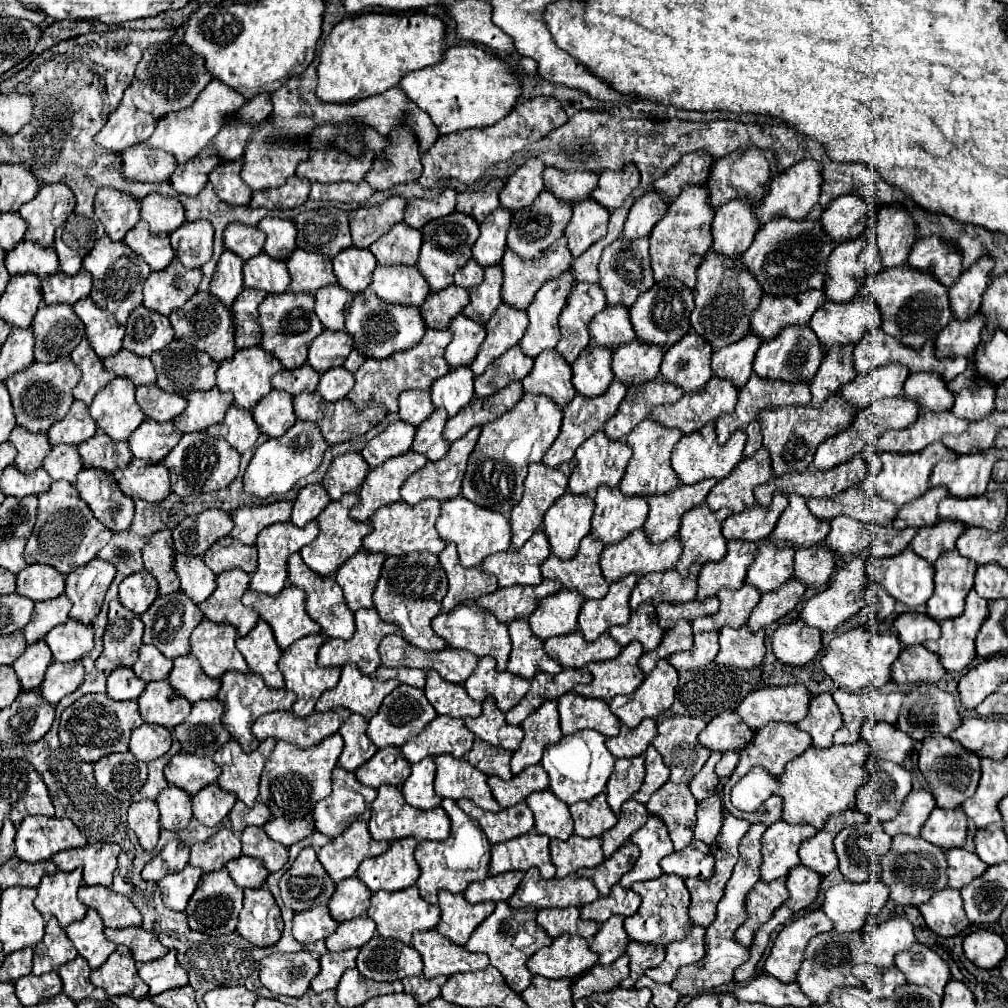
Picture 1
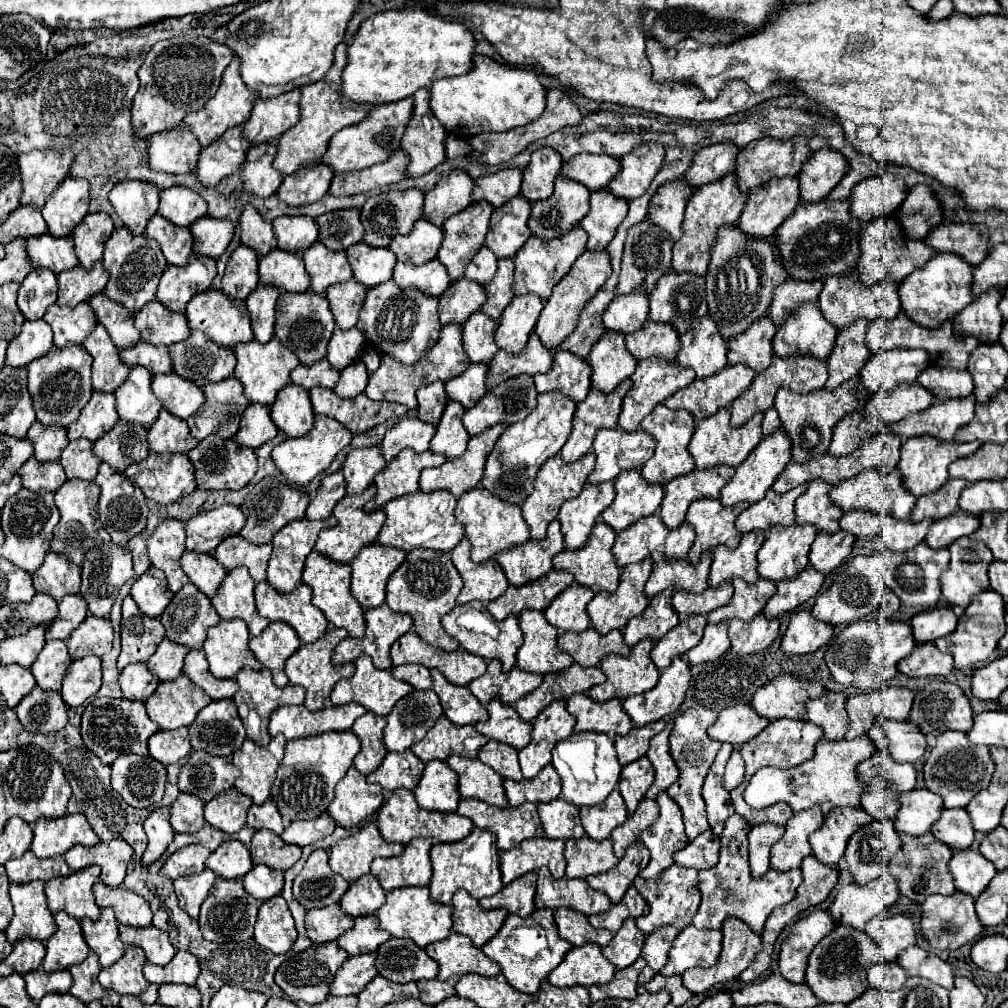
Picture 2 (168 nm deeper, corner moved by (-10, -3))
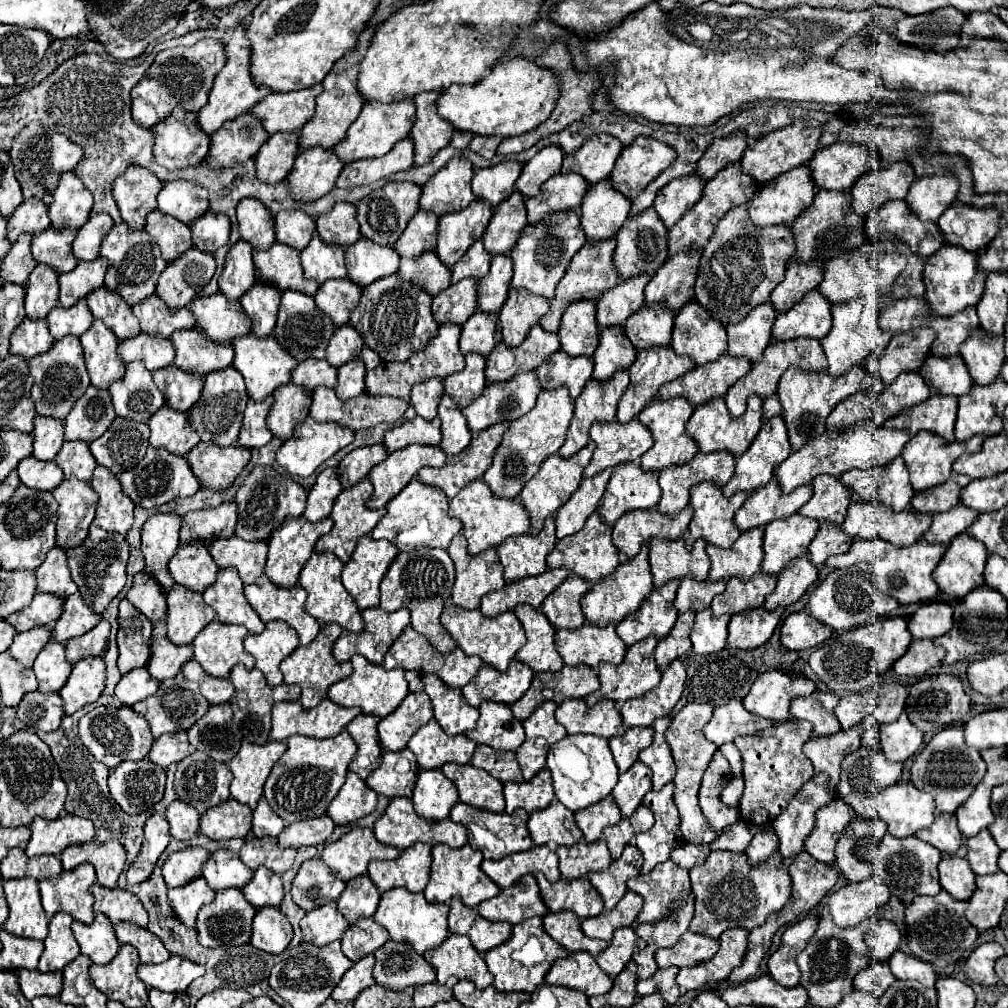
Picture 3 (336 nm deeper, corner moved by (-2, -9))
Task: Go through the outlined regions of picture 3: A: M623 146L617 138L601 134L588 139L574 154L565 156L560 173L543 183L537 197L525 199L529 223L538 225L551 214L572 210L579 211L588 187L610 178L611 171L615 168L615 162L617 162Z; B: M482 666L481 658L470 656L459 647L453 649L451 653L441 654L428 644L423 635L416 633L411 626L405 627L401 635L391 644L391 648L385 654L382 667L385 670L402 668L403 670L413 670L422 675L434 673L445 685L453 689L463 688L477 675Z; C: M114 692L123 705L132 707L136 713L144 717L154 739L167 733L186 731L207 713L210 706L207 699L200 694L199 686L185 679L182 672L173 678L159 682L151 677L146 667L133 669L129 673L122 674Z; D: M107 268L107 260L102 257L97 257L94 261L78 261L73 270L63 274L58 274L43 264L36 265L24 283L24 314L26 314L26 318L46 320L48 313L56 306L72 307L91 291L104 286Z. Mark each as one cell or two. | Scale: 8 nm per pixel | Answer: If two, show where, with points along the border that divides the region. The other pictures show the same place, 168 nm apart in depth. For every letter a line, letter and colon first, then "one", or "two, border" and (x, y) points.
A: two, border (560, 173), (577, 172), (589, 185)
B: one
C: two, border (160, 682), (152, 694), (143, 700), (138, 700), (131, 706)
D: two, border (59, 274), (57, 277), (59, 287), (57, 302), (59, 304)

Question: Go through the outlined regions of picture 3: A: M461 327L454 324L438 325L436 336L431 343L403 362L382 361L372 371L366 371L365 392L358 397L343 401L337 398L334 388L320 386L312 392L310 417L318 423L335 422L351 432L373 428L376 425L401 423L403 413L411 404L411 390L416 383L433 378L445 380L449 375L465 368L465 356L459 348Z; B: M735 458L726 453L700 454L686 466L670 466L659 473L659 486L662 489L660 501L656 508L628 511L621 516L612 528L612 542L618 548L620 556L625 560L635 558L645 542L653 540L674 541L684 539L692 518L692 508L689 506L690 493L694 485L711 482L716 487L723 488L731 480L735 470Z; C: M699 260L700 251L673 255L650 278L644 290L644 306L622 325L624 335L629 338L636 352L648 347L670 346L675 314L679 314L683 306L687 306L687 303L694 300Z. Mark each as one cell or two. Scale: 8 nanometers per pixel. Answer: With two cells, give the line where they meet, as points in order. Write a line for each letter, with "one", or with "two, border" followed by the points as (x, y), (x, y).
A: two, border (365, 391), (371, 397), (387, 395), (398, 398), (408, 404)
B: two, border (688, 506), (685, 506), (673, 517), (668, 517), (658, 509), (655, 509)
C: two, border (644, 306), (661, 304), (674, 314)

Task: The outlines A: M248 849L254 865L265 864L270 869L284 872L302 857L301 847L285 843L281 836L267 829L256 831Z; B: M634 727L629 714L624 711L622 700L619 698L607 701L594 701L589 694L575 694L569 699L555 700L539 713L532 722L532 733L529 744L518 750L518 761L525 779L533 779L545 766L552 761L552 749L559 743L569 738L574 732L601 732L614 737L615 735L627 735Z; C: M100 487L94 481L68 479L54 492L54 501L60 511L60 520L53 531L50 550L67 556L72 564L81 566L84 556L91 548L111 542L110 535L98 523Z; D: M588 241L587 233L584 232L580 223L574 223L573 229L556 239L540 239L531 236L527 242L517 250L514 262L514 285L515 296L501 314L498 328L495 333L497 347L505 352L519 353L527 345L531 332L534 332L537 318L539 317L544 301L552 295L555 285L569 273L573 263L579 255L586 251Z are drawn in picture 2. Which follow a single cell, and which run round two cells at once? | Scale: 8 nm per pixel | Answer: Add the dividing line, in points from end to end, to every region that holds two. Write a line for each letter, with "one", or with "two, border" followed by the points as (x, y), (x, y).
A: one
B: two, border (566, 700), (566, 710), (575, 719), (574, 731)
C: one
D: two, border (515, 296), (530, 292), (536, 294), (543, 302)

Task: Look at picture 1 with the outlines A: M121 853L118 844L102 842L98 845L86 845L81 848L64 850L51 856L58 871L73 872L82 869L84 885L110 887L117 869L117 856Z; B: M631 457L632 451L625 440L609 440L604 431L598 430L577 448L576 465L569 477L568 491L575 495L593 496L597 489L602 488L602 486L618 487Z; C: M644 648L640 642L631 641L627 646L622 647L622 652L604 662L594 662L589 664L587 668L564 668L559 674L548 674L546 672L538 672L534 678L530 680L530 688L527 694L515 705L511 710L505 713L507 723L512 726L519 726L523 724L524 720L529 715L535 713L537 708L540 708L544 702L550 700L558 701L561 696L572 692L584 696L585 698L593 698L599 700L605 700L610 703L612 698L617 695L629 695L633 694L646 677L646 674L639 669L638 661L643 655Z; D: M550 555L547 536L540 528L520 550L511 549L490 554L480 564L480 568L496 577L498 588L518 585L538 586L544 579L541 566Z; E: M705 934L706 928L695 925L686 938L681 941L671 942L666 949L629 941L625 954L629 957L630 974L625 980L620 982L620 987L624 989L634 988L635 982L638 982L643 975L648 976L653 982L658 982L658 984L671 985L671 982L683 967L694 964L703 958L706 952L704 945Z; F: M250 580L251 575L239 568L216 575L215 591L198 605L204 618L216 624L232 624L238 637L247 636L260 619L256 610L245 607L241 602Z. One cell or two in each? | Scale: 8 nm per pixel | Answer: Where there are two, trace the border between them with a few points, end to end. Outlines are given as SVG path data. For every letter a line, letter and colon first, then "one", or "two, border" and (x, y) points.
A: one
B: one
C: two, border (587, 668), (591, 680), (585, 684), (578, 683), (574, 690)
D: one
E: two, border (664, 949), (663, 959), (654, 967), (650, 967), (645, 974)
F: one

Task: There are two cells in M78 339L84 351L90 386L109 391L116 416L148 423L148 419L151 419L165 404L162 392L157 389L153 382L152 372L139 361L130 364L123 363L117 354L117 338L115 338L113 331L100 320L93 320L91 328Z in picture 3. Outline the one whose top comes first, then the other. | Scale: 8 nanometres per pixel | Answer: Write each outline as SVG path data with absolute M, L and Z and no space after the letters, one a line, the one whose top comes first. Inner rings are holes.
M93 320L91 328L78 339L84 351L90 386L108 390L114 381L125 376L126 364L117 354L118 340L107 325Z
M143 363L126 364L126 373L110 385L112 405L116 416L132 421L148 423L165 399L153 382L152 372Z

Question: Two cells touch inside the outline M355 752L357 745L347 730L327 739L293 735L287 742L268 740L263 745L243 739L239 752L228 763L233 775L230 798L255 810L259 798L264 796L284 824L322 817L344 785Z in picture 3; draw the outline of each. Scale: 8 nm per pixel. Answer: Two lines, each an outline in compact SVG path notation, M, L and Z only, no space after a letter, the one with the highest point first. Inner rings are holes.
M343 730L327 739L293 735L286 745L284 755L273 765L265 782L263 796L284 824L322 817L345 783L349 762L357 752L355 740Z
M243 739L239 752L228 763L233 775L230 798L255 810L271 769L284 755L286 747L286 742L282 741L268 740L263 745L256 745Z

